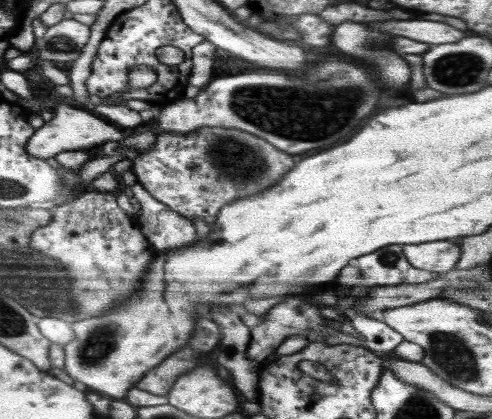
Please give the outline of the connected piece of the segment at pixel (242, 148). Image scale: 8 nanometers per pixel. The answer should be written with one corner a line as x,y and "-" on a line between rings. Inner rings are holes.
205,127
189,133
173,135
167,131
159,135
153,149
137,154
131,170
155,200
189,220
199,217
211,225
225,205
275,185
291,167
295,167
291,155
251,133

